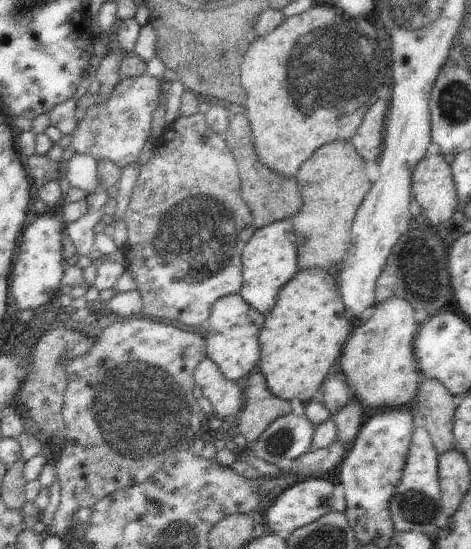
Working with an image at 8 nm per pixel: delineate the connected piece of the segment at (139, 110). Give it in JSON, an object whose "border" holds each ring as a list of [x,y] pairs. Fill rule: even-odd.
{"border":[[[148,73],[122,79],[111,91],[109,101],[89,107],[83,121],[72,132],[70,146],[75,153],[93,154],[96,161],[109,159],[121,168],[137,161],[152,130],[153,114],[159,105],[159,93],[162,92],[161,85],[162,80],[151,77]]]}

